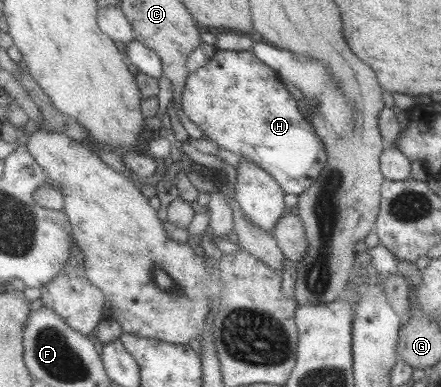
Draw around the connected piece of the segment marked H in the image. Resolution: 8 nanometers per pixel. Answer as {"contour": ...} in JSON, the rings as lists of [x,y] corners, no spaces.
{"contour":[[[217,50],[206,65],[188,74],[179,103],[188,119],[198,125],[204,136],[221,148],[247,157],[260,166],[279,183],[285,193],[304,193],[327,164],[325,145],[306,120],[298,100],[286,90],[285,82],[278,73],[262,63],[252,50]]]}

